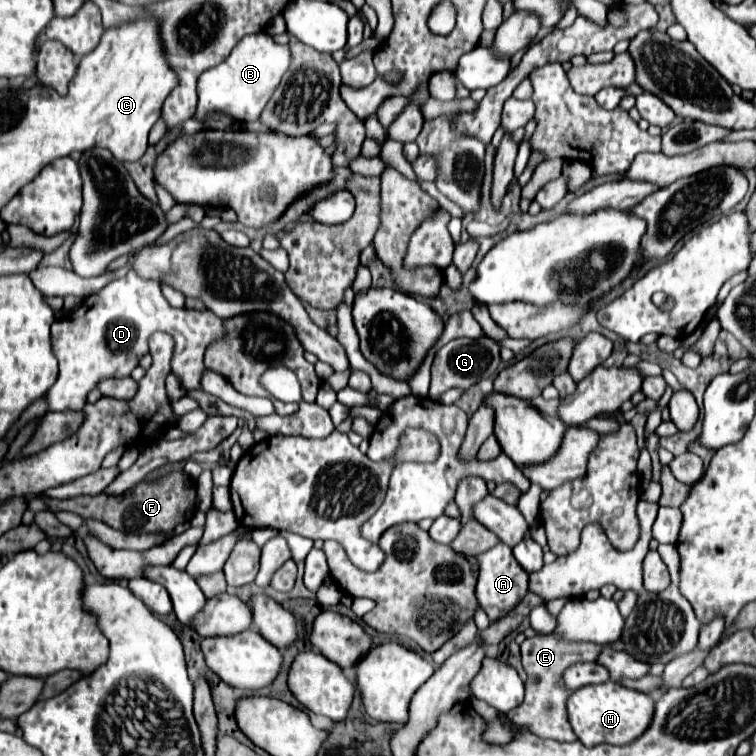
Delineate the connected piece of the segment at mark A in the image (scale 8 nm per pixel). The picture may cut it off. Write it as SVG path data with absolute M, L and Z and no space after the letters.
M498 542L494 548L478 554L476 560L478 560L478 584L476 584L478 602L482 604L490 620L506 616L528 590L528 572L522 570L522 566L518 566L512 548L508 548L504 542Z

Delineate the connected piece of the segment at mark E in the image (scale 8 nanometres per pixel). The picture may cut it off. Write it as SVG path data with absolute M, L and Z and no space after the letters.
M558 634L534 636L522 642L522 666L528 672L526 680L526 698L520 706L506 714L514 724L530 726L530 730L540 738L552 738L558 742L574 742L576 734L566 716L566 700L570 690L566 690L562 682L562 672L574 662L594 662L600 654L600 646L592 642L562 642Z

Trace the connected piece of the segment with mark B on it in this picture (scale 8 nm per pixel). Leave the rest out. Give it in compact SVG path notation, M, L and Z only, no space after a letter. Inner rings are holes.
M266 32L250 34L238 42L232 54L218 66L206 70L198 80L198 108L194 118L226 114L240 122L256 122L272 98L282 74L290 68L290 48L272 40Z

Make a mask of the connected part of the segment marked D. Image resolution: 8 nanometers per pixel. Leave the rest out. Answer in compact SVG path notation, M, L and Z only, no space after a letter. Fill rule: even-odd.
M128 272L124 278L114 280L108 286L104 286L98 294L84 298L82 306L76 312L68 314L66 318L56 320L52 324L52 344L54 344L56 358L60 362L60 374L58 374L56 384L44 396L48 410L82 410L86 404L86 394L92 388L96 388L96 384L102 378L130 376L130 372L138 366L138 360L148 352L150 334L158 332L158 330L174 336L176 348L174 348L174 358L172 358L172 372L182 380L182 386L186 390L200 388L200 376L204 372L204 362L202 362L204 350L210 342L214 342L218 338L218 334L222 334L222 320L208 310L196 312L196 310L172 308L166 302L158 282L142 280L134 272Z

